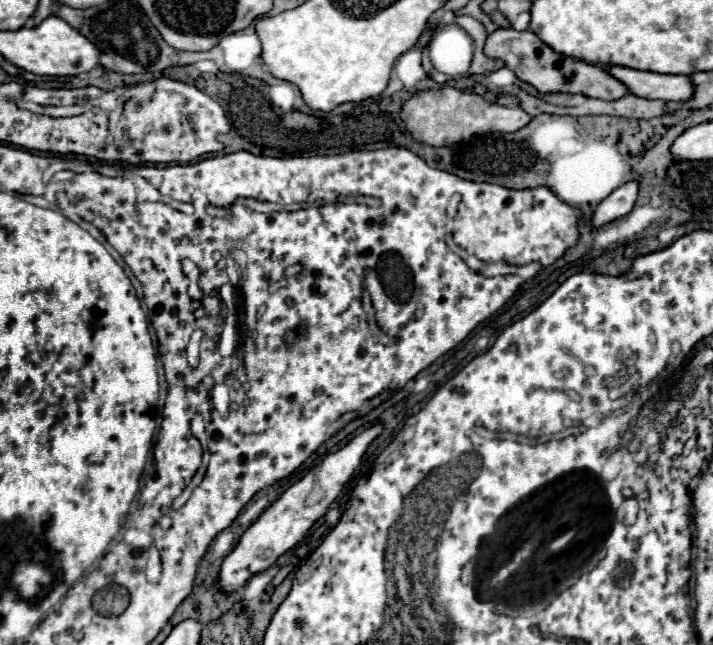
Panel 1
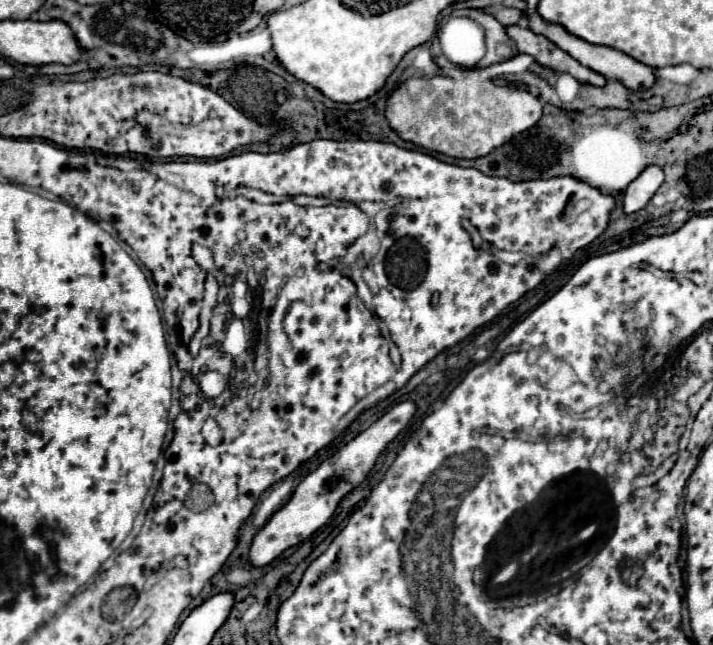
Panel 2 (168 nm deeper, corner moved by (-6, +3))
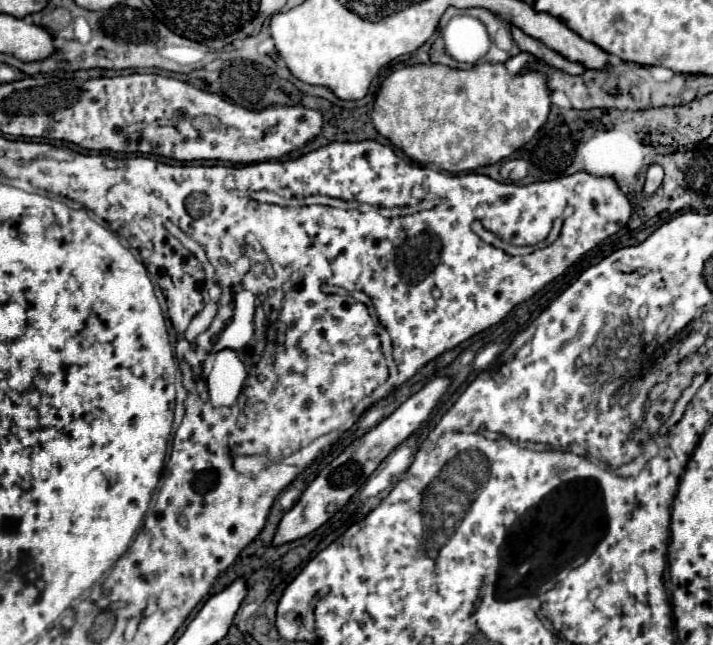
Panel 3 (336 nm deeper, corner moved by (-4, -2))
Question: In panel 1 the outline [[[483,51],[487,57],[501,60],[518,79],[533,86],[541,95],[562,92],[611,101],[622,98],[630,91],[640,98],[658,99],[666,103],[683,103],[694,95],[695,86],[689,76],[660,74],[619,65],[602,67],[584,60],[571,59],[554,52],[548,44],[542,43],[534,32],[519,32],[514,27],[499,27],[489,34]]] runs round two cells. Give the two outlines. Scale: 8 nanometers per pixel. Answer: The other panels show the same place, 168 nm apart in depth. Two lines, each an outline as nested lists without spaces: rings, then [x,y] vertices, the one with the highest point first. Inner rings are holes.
[[[499,27],[489,34],[483,51],[487,57],[501,60],[518,79],[533,86],[541,95],[562,92],[611,101],[618,100],[629,92],[625,84],[610,76],[602,65],[571,59],[569,56],[554,52],[531,31],[519,32],[514,27]]]
[[[619,65],[605,69],[610,76],[625,84],[631,94],[640,98],[683,103],[694,95],[695,86],[689,76],[660,74]]]

